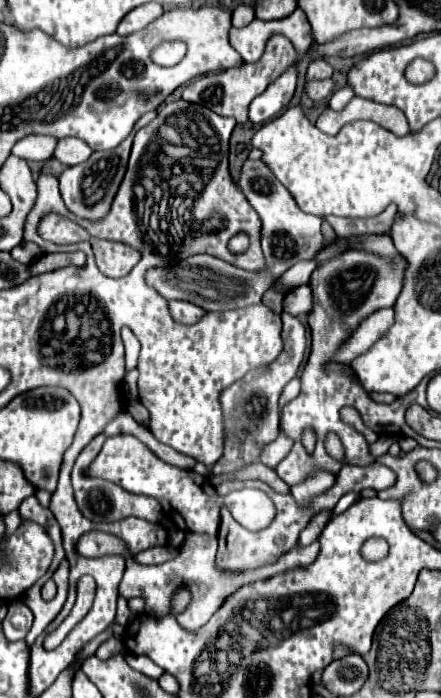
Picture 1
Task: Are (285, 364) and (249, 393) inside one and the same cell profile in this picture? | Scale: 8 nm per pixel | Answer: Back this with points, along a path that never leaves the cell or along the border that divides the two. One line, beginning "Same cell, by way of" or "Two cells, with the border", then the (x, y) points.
Same cell, by way of (269, 382)

